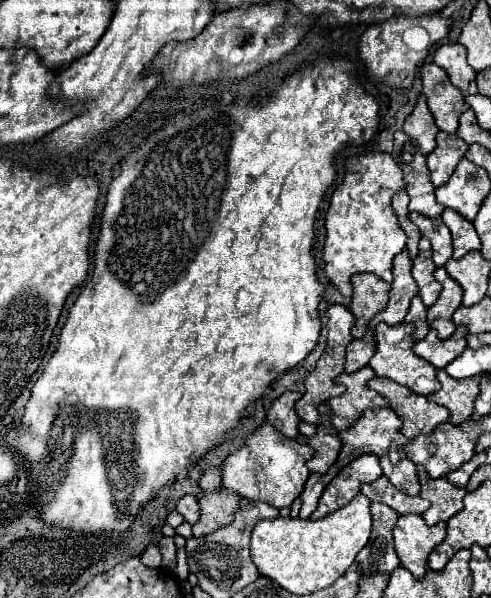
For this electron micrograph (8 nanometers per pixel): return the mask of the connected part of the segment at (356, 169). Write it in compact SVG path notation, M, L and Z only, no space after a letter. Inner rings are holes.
M369 152L345 160L345 178L337 184L325 216L327 234L321 254L325 276L343 296L351 296L351 276L357 272L371 272L385 282L393 280L391 262L405 248L405 234L391 210L391 198L403 190L403 172L389 154Z

